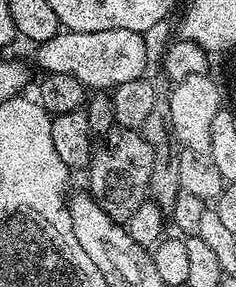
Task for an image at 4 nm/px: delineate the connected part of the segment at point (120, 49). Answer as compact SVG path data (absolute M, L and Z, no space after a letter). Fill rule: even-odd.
M102 29L101 31L61 30L50 41L35 48L36 63L47 74L70 73L78 77L85 89L114 89L126 81L145 78L150 62L146 39L141 32L130 29Z

